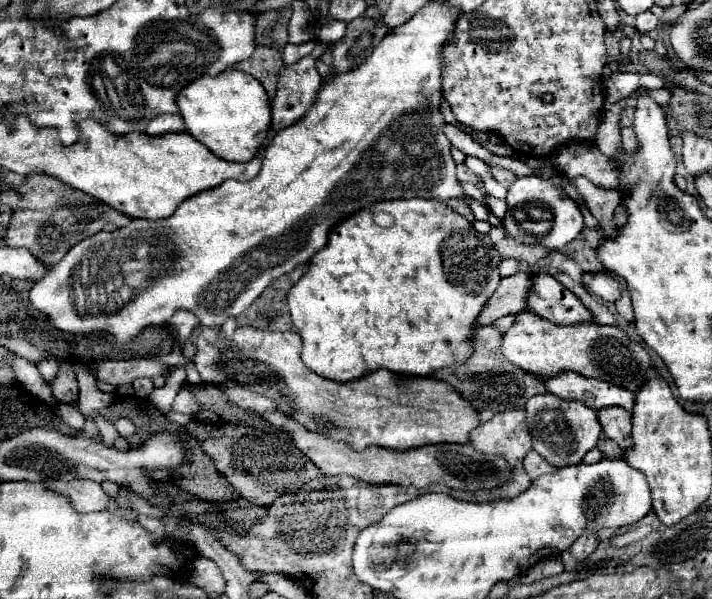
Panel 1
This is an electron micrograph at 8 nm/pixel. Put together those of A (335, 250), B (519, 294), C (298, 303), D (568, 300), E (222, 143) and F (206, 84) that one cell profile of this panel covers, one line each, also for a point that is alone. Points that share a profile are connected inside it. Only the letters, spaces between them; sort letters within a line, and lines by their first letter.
A C
B
D
E F

